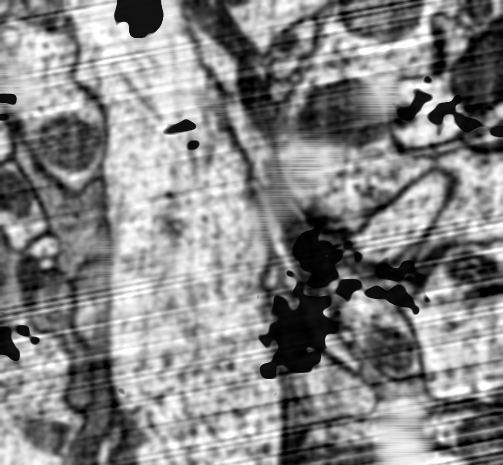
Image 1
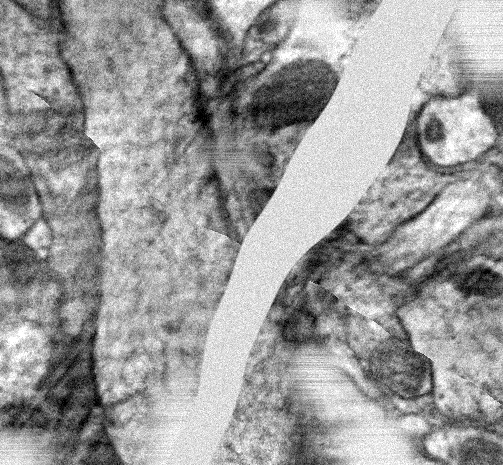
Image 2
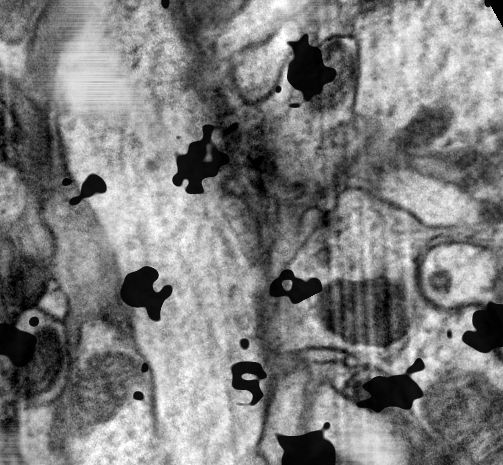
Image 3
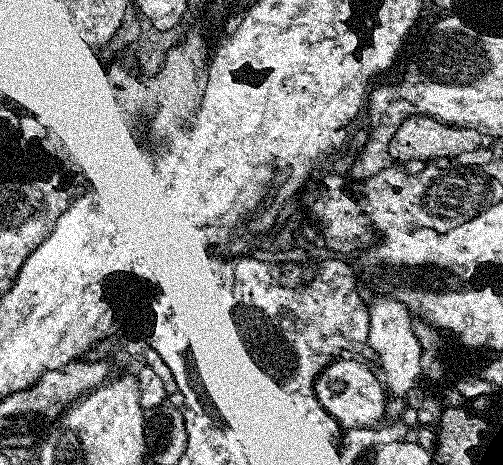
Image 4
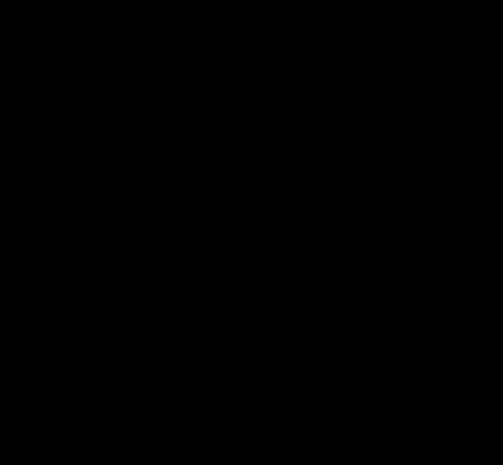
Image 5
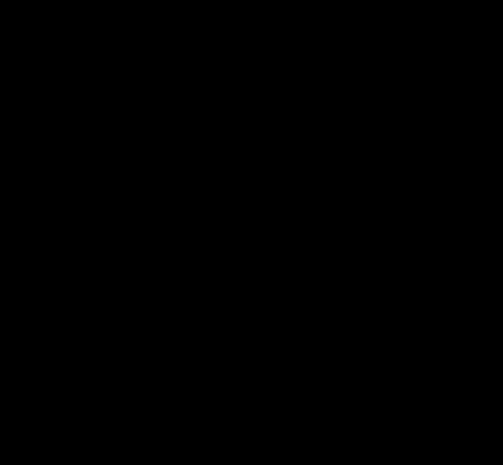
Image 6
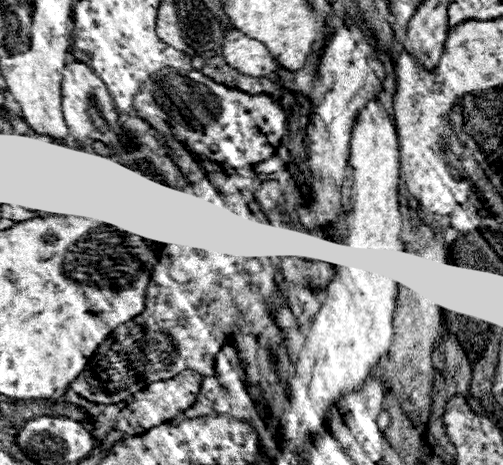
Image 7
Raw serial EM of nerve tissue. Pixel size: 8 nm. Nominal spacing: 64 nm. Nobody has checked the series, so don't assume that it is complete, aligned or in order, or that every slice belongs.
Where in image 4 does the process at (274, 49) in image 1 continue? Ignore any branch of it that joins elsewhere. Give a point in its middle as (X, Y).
(166, 434)

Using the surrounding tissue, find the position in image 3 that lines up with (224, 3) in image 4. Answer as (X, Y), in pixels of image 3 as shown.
(34, 136)

